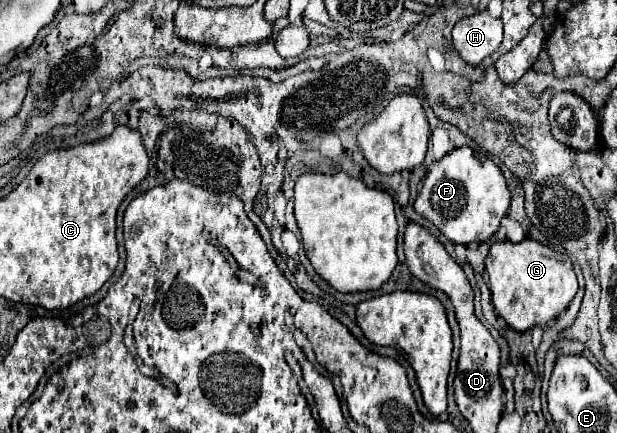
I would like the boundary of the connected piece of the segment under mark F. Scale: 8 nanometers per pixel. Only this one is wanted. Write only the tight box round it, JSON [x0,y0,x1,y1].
[414,147,510,243]

